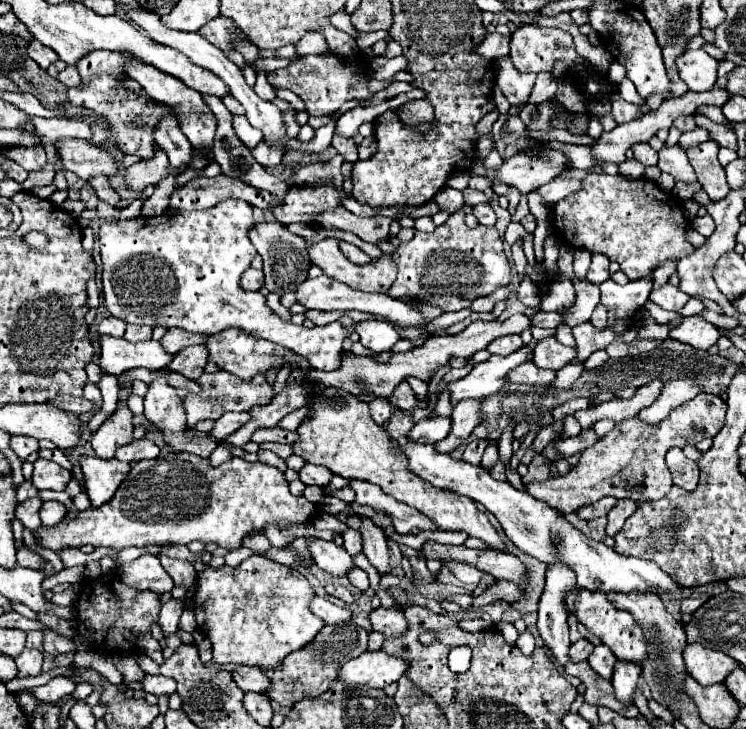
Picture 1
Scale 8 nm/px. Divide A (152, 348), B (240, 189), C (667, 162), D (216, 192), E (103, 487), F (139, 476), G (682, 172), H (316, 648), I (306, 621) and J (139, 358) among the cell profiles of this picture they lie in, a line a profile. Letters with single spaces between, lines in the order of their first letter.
A J
B D
C G
E
F
H
I

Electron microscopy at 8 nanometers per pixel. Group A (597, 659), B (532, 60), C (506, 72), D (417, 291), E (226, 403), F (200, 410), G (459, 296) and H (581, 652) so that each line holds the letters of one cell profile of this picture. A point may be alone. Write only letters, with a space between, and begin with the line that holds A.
A
B
C
D G
E F
H

